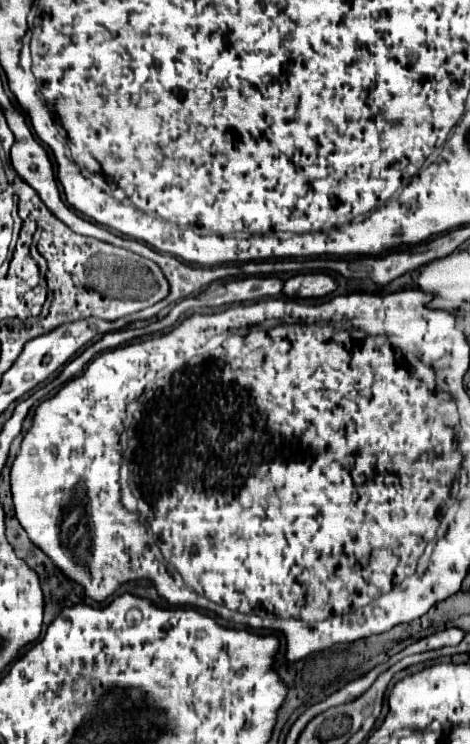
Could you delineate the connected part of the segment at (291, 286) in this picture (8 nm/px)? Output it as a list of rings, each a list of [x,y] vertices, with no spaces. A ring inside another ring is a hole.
[[[306,273],[294,275],[284,281],[282,297],[284,299],[316,299],[332,293],[336,281],[328,273]]]

